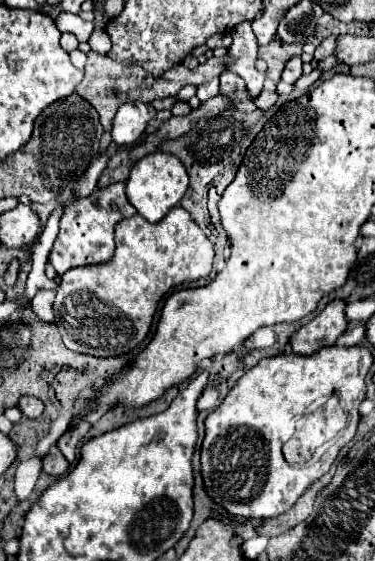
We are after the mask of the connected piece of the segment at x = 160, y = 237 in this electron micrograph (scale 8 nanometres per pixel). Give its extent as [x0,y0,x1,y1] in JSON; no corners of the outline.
[53,206,213,358]

